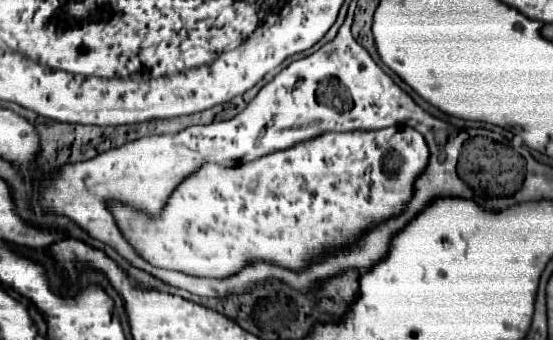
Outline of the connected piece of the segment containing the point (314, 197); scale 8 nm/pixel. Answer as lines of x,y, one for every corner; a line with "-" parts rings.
409,126
369,132
329,132
233,168
207,162
201,170
181,180
159,214
139,212
117,200
109,200
107,204
121,234
151,266
193,274
197,278
221,280
235,276
255,260
301,272
311,266
311,262
357,244
373,226
401,216
413,198
415,178
419,178
427,166
429,148
425,138

